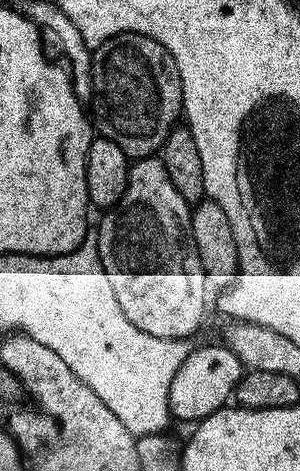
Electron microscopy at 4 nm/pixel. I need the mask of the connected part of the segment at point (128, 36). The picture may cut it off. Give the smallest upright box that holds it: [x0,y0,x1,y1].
[90,32,184,151]

